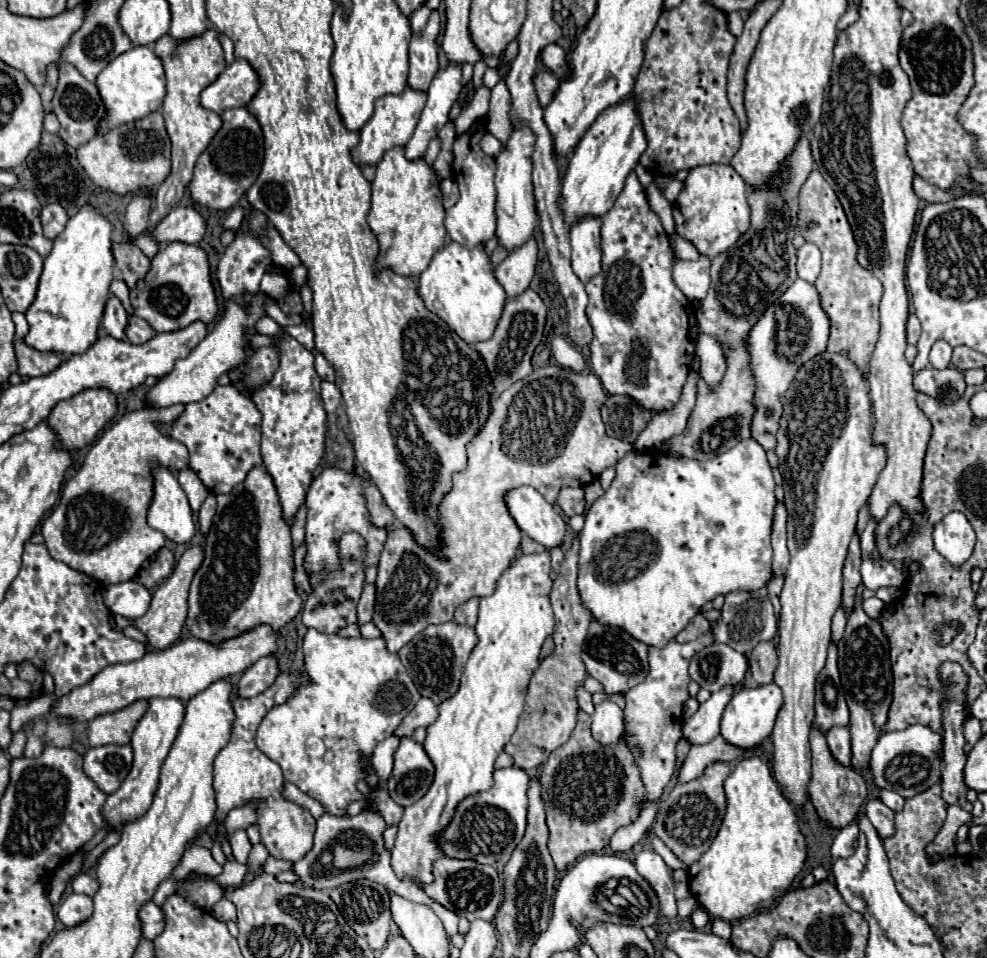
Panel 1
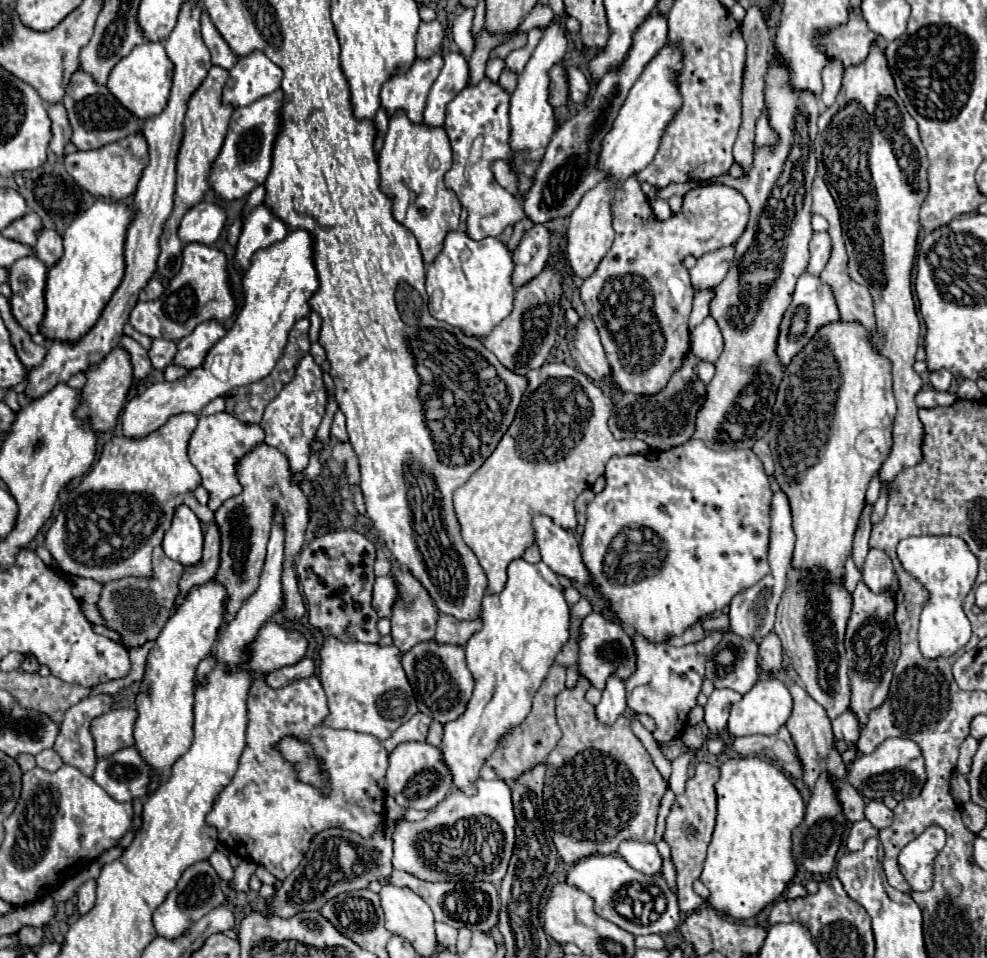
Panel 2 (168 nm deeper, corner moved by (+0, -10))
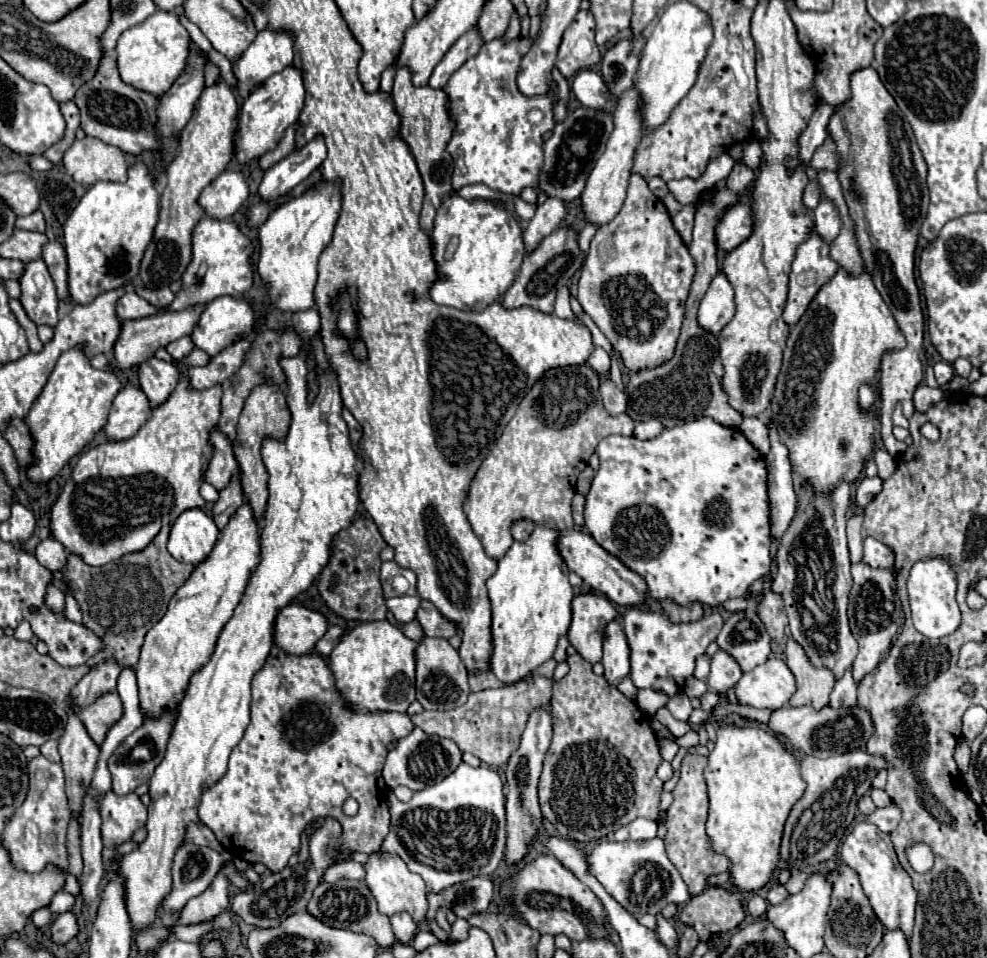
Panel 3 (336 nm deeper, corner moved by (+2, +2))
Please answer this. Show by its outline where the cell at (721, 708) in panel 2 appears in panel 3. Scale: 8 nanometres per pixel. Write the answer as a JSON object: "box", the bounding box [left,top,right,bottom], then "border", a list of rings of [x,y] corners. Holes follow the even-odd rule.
{"box":[708,650,742,694],"border":[[[718,650],[712,656],[712,670],[708,676],[708,688],[716,694],[726,694],[742,678],[740,664],[728,654]]]}

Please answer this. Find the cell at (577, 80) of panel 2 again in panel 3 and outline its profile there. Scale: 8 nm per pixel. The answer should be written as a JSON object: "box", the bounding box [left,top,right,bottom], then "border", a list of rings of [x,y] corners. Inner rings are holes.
{"box":[572,70,614,112],"border":[[[580,70],[574,76],[572,90],[582,106],[598,108],[598,112],[614,112],[614,108],[610,108],[610,92],[606,92],[606,82],[598,72]]]}

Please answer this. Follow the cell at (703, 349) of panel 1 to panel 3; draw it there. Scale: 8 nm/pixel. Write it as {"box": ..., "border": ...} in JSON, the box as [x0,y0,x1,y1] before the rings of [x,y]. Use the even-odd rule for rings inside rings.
{"box":[698,272,734,334],"border":[[[718,272],[710,282],[708,292],[702,298],[698,308],[698,324],[712,334],[720,334],[720,330],[734,318],[734,290],[728,278]]]}

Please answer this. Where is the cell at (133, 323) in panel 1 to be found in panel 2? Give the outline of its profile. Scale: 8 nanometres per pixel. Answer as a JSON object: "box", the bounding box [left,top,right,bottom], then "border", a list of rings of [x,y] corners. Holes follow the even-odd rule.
{"box":[148,340,176,370],"border":[[[152,340],[152,346],[148,350],[148,356],[154,368],[158,370],[164,370],[166,366],[170,366],[174,354],[176,354],[176,344],[170,340]]]}

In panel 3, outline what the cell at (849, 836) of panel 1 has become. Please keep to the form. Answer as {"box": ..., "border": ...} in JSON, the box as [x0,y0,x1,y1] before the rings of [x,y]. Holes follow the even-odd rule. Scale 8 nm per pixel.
{"box":[866,802,902,832],"border":[[[892,802],[890,806],[880,808],[880,810],[876,810],[874,814],[870,814],[866,820],[872,822],[872,824],[876,824],[876,826],[880,826],[882,832],[892,832],[892,830],[898,826],[900,818],[902,818],[902,812],[900,812],[900,808]]]}

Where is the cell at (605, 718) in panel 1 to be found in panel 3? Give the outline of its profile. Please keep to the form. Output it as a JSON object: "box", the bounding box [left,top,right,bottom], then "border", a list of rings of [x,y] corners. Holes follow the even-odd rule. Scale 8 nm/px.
{"box":[604,620,630,686],"border":[[[612,620],[604,630],[604,676],[612,686],[630,672],[630,648],[626,644],[626,634],[622,632],[622,624]]]}

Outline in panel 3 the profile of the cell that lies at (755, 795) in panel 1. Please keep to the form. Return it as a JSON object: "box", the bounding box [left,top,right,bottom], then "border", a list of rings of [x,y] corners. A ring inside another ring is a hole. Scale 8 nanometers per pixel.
{"box":[704,724,806,890],"border":[[[720,724],[716,746],[708,754],[704,780],[710,798],[706,832],[712,848],[730,860],[736,888],[760,890],[780,860],[780,838],[788,812],[806,788],[794,754],[768,728]]]}

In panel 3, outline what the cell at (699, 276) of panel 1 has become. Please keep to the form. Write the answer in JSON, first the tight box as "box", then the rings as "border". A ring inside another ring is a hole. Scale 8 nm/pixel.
{"box":[716,202,754,252],"border":[[[748,202],[732,206],[716,228],[718,248],[722,248],[724,252],[732,252],[736,246],[740,246],[744,240],[750,238],[752,226],[754,226],[752,206]]]}

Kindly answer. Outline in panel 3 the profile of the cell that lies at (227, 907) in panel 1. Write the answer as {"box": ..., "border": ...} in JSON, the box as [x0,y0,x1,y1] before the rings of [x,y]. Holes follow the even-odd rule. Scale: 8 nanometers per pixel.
{"box":[178,870,230,924],"border":[[[220,870],[218,876],[212,880],[210,888],[206,888],[206,892],[202,892],[200,896],[194,896],[184,906],[178,924],[198,924],[198,922],[206,922],[222,914],[230,904],[228,886],[230,886],[230,880]]]}

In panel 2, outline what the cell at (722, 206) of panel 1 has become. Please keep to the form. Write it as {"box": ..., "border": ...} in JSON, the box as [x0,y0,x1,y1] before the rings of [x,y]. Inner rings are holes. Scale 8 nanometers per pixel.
{"box":[580,176,748,396],"border":[[[630,176],[614,194],[614,200],[612,200],[612,228],[616,230],[616,238],[614,238],[614,244],[612,248],[608,250],[608,254],[602,258],[602,262],[598,264],[596,272],[584,280],[582,288],[580,288],[580,296],[582,296],[582,304],[586,308],[586,312],[592,316],[596,328],[600,330],[600,338],[602,338],[602,346],[604,346],[604,352],[606,352],[606,358],[610,362],[610,386],[612,388],[620,388],[622,392],[636,392],[636,394],[642,394],[642,396],[654,396],[656,392],[660,392],[660,388],[664,388],[664,384],[668,384],[668,380],[672,378],[672,374],[676,370],[682,368],[682,362],[684,362],[684,356],[690,352],[690,330],[688,330],[688,316],[690,316],[690,310],[692,310],[692,298],[694,298],[694,288],[690,284],[690,276],[688,276],[688,270],[682,266],[682,260],[684,256],[688,254],[694,254],[694,258],[700,258],[708,252],[714,252],[714,250],[720,250],[720,248],[726,248],[726,246],[734,246],[736,240],[742,236],[744,228],[748,224],[748,202],[744,200],[744,196],[730,188],[730,186],[722,186],[722,184],[712,184],[712,186],[700,186],[700,188],[692,188],[688,194],[683,198],[683,204],[678,214],[672,214],[668,220],[658,220],[650,208],[650,202],[648,198],[644,196],[644,192],[640,190],[640,184],[634,176]]]}

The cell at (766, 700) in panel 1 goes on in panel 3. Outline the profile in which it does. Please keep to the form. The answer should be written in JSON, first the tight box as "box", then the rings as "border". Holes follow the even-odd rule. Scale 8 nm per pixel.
{"box":[734,658,796,710],"border":[[[768,658],[752,672],[746,672],[734,690],[740,704],[778,710],[796,692],[796,680],[784,660]]]}

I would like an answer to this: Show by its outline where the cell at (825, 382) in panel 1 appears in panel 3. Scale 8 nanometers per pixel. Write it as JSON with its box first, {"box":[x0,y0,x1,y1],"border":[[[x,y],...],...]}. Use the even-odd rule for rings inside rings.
{"box":[770,266,904,494],"border":[[[838,266],[836,274],[818,290],[808,304],[808,310],[790,330],[784,350],[784,364],[770,404],[772,422],[776,424],[782,442],[788,446],[790,462],[796,466],[804,484],[810,484],[826,494],[832,492],[840,482],[852,482],[858,478],[864,462],[872,454],[872,444],[876,438],[874,416],[864,414],[858,408],[858,388],[860,384],[876,378],[882,354],[900,346],[904,346],[902,334],[880,292],[876,290],[870,272],[864,268],[858,276],[854,276],[846,272],[846,268]]]}

